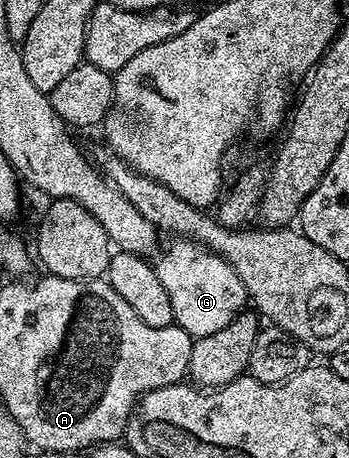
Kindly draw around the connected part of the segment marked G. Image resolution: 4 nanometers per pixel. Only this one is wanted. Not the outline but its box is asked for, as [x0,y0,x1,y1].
[154,239,246,339]

